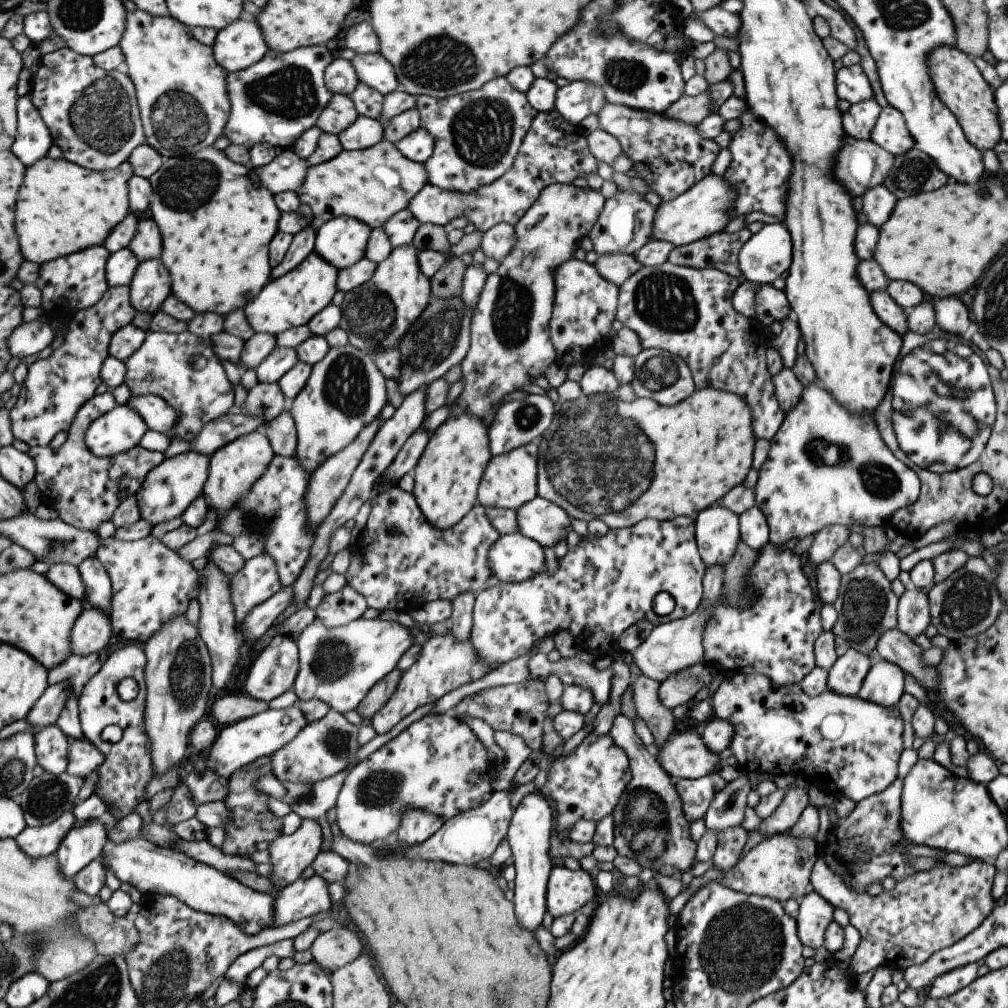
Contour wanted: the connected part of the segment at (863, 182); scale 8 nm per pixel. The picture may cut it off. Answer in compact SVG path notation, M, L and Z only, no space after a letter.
M846 135L842 139L841 150L834 158L833 172L835 172L835 178L849 190L851 196L861 196L863 192L867 192L869 188L879 186L887 178L893 157L885 149L875 145L870 139L860 141Z

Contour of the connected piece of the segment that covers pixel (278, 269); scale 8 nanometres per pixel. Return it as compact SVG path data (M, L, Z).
M307 227L293 235L283 260L270 270L270 278L276 279L293 270L311 251L314 250L315 230Z

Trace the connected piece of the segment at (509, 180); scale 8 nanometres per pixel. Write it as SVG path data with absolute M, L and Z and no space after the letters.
M555 109L537 112L519 145L513 164L497 180L481 185L471 193L443 190L427 182L409 201L407 209L420 223L444 228L457 216L466 218L482 233L499 223L513 227L546 186L555 183L571 185L575 178L585 179L589 173L597 172L597 160L589 152L585 135L582 127L572 125Z

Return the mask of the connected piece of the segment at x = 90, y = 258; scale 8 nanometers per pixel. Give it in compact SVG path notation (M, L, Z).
M103 245L92 246L39 265L38 277L33 285L41 292L42 306L52 314L51 318L70 320L78 310L93 306L101 298L109 288L104 268L110 254Z

